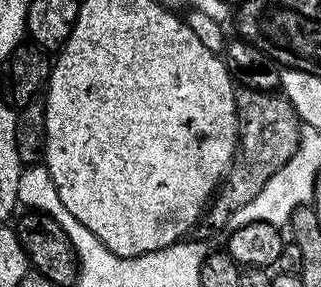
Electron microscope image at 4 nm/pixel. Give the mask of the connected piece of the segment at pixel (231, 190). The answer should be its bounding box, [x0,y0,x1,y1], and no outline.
[204,86,302,229]

